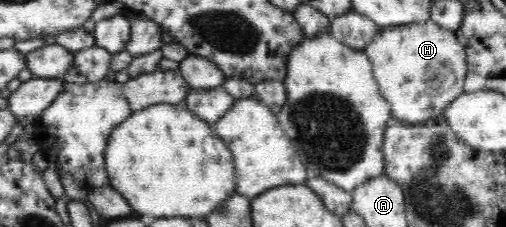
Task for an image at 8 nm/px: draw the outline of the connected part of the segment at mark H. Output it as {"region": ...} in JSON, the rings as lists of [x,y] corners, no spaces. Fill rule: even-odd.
{"region":[[[432,20],[380,28],[363,51],[370,60],[380,94],[391,107],[392,116],[404,124],[426,123],[427,120],[438,118],[457,96],[464,93],[468,71],[465,47],[453,31],[441,28]],[[436,71],[445,74],[453,72],[453,86],[443,92],[433,89],[429,82]]]}

